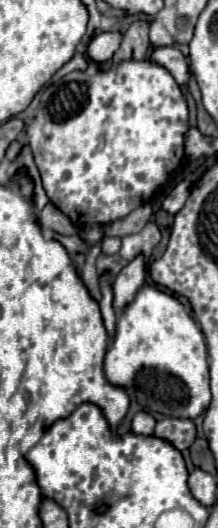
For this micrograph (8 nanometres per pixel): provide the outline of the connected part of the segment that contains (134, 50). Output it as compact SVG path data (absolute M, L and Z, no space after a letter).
M134 20L130 28L124 32L124 40L120 48L116 50L112 64L120 64L122 60L144 60L148 58L148 22L146 20Z

